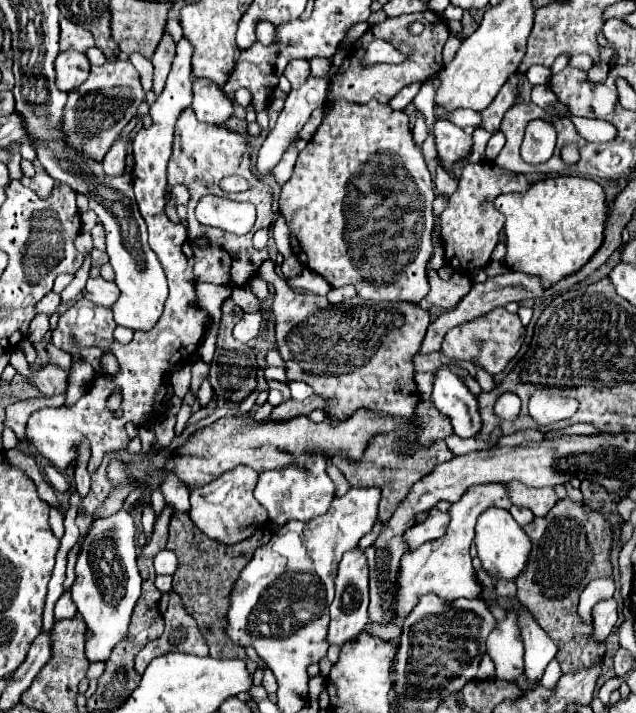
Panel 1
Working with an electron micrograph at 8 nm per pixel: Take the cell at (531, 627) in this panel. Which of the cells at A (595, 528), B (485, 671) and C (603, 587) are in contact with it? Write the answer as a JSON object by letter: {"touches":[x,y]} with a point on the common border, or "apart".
{"A":{"touches":[542,629]},"B":"apart","C":"apart"}

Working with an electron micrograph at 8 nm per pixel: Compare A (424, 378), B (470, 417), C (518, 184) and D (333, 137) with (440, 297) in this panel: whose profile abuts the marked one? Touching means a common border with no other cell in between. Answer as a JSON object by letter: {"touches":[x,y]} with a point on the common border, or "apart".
{"A":"apart","B":"apart","C":{"touches":[462,274]},"D":{"touches":[428,282]}}

